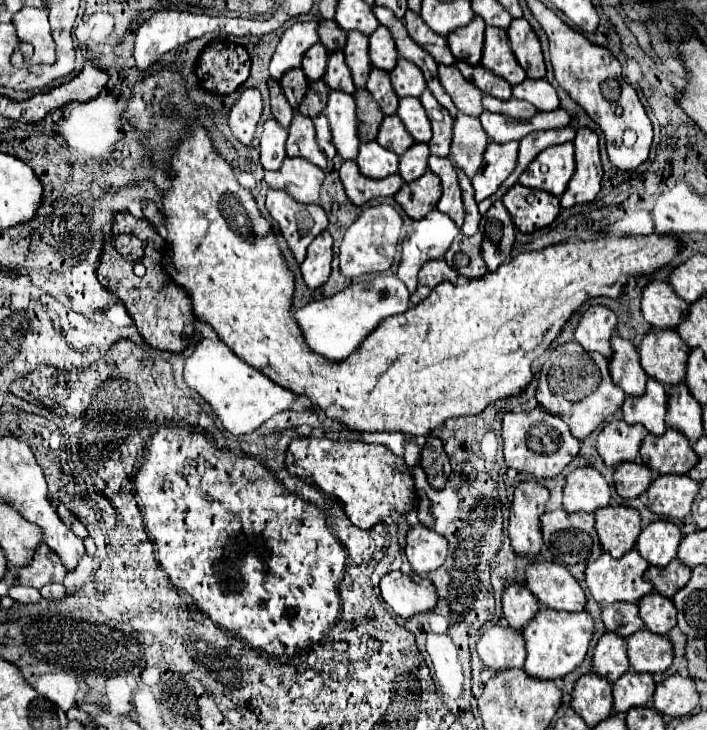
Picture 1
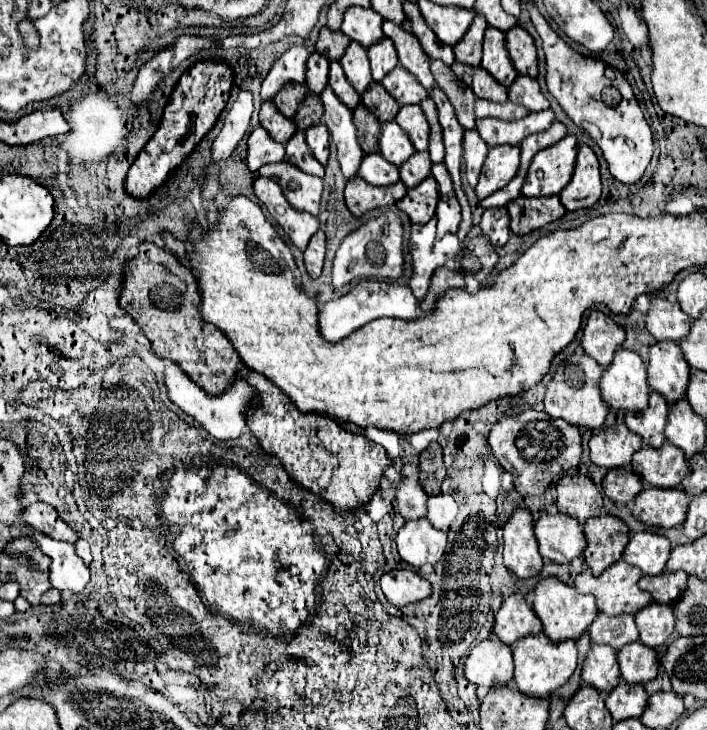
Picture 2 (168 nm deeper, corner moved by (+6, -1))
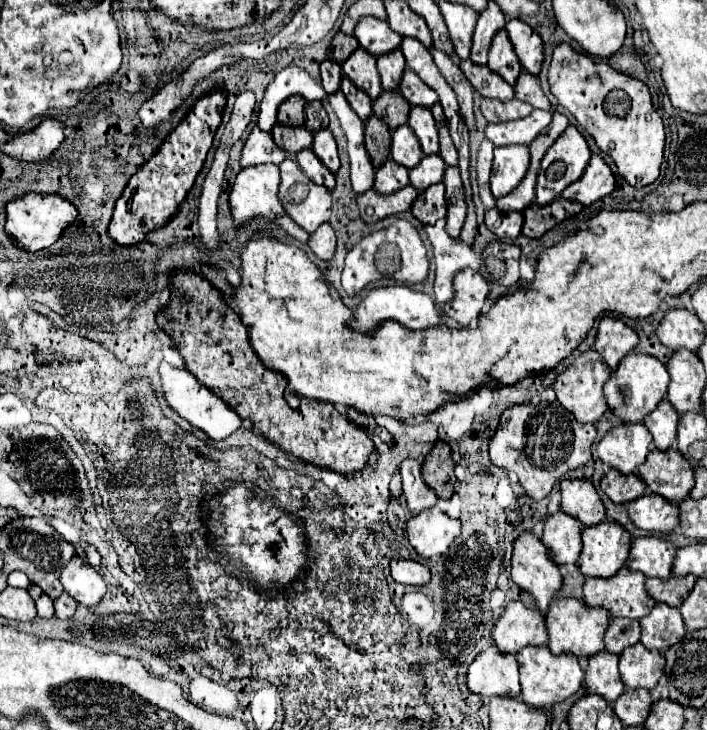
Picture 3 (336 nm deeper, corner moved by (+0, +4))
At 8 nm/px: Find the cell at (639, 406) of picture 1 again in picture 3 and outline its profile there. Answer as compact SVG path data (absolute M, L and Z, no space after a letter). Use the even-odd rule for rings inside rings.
M662 400L658 408L644 418L644 426L650 430L654 438L654 446L658 450L668 450L674 446L676 424L678 424L678 412L668 400Z

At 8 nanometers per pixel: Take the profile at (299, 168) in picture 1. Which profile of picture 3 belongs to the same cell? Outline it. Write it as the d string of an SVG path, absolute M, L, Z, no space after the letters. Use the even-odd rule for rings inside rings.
M292 156L280 164L280 178L278 198L298 226L312 234L320 224L328 222L332 212L332 196L326 186L318 186L304 176Z

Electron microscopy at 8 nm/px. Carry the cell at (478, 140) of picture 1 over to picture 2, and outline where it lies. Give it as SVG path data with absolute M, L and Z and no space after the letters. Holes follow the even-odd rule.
M466 131L464 133L464 161L466 161L466 175L468 175L470 187L476 187L478 183L486 153L488 153L488 145L480 139L480 135L476 131Z

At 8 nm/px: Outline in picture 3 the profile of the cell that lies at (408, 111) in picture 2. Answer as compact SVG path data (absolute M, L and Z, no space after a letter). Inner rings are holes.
M414 106L410 110L408 126L418 136L424 154L436 154L438 152L438 128L436 128L436 122L434 122L430 108Z

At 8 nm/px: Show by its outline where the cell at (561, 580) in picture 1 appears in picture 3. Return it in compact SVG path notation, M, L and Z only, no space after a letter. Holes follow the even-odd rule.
M560 598L552 600L548 614L546 614L546 628L550 642L548 646L552 652L562 654L562 652L572 652L576 656L592 656L600 650L604 650L604 632L610 622L610 614L604 608L594 608L586 606L586 602L578 598Z

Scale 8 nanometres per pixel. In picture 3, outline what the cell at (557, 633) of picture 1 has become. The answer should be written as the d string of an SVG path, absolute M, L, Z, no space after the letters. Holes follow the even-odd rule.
M526 646L516 654L516 660L520 664L520 698L536 708L550 708L552 704L570 698L584 682L584 672L572 652L562 652L556 656L548 646Z

